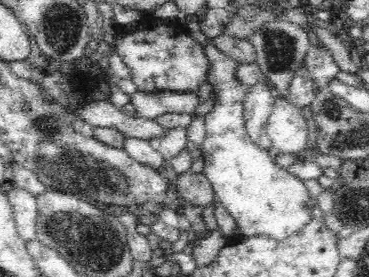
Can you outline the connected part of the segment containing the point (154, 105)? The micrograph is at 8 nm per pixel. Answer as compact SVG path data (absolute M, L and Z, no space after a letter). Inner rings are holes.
M136 91L131 103L137 116L155 121L158 116L168 113L192 113L200 104L196 92L190 91Z

